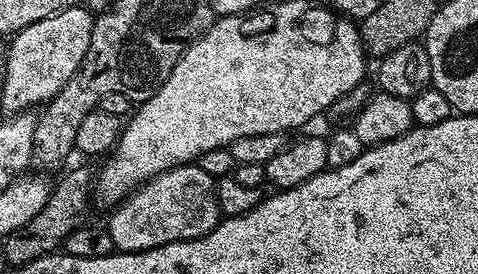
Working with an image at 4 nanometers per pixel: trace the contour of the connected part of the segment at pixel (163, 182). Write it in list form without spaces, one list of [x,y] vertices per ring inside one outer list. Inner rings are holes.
[[[184,165],[162,171],[156,179],[144,183],[110,212],[105,220],[116,252],[148,251],[173,241],[205,237],[221,222],[215,185],[217,179],[198,165]]]

